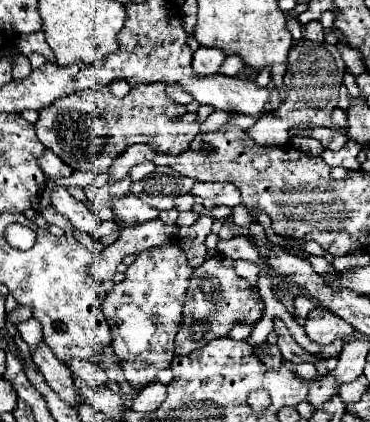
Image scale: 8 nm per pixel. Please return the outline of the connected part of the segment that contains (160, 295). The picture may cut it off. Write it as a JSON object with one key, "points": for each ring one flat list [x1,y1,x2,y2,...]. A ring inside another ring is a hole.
{"points":[[176,241,148,249,128,267,126,279,106,295,104,315,112,325,112,349,120,361,126,381,134,391,154,383,160,369,170,367,174,337,182,325,182,303,192,267]]}

